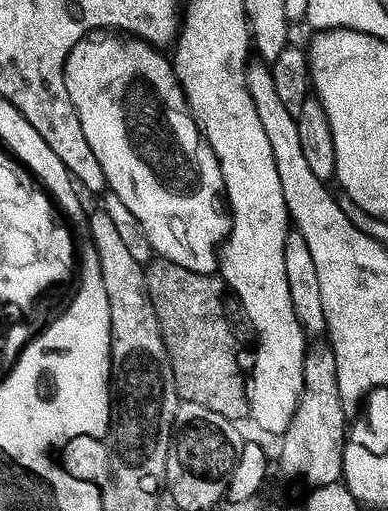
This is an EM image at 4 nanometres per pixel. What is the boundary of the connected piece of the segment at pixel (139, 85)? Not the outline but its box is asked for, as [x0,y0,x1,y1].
[65,32,231,275]

